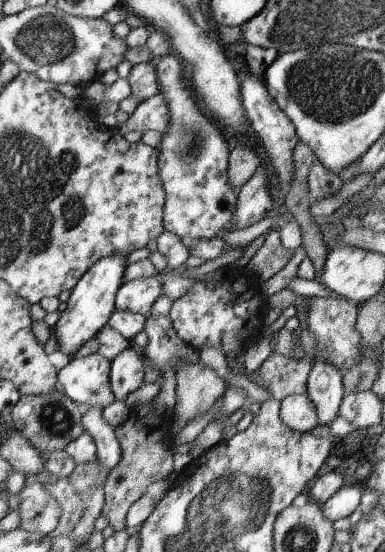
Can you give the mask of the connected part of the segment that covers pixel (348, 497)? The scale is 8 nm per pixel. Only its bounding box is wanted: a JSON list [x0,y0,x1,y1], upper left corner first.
[320,483,362,521]

